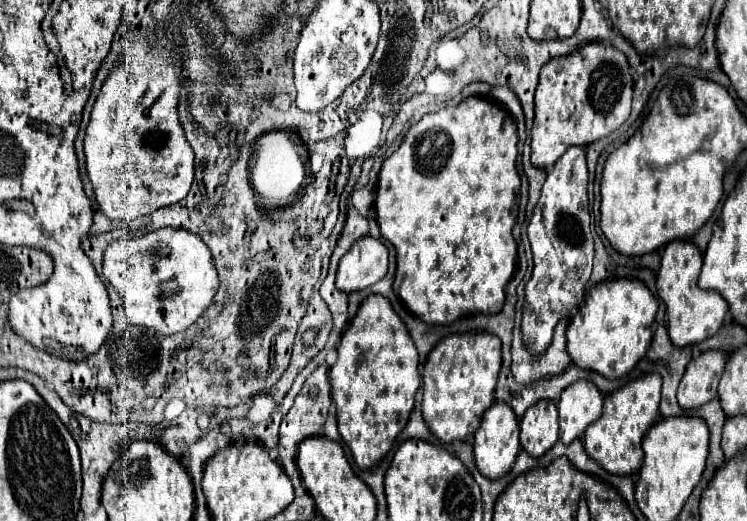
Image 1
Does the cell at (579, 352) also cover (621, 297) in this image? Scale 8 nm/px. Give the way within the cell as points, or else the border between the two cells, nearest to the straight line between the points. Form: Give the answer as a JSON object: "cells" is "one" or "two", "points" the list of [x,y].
{"cells":"one","points":[[621,300]]}

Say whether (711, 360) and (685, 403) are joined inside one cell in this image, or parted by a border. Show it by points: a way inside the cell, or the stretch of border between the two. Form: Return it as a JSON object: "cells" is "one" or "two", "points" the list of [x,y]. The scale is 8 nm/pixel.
{"cells":"one","points":[[702,366]]}

